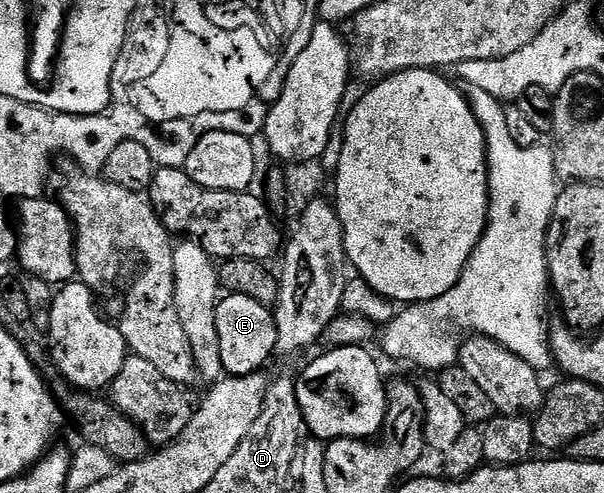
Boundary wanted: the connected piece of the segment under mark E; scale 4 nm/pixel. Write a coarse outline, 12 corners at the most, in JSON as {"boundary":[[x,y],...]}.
{"boundary":[[246,294],[217,304],[219,352],[229,376],[274,357],[274,311]]}

